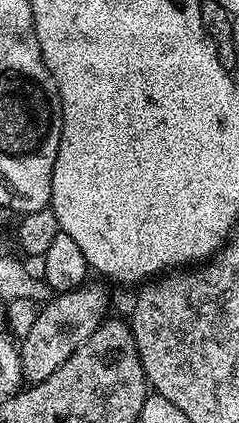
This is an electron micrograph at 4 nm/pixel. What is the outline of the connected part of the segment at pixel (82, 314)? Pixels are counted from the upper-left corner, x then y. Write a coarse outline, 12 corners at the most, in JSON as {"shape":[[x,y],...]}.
{"shape":[[86,284],[38,309],[21,376],[42,382],[99,328],[109,298]]}

